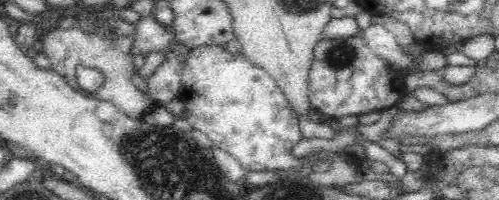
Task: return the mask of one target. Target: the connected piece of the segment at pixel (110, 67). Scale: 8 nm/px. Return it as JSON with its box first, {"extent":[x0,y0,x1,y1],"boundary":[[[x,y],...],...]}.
{"extent":[40,23,154,119],"boundary":[[[67,23],[54,25],[52,30],[44,33],[40,39],[42,51],[50,61],[50,70],[64,76],[70,87],[80,92],[76,84],[76,68],[100,69],[104,74],[104,81],[100,89],[96,90],[94,97],[112,102],[122,113],[129,118],[140,119],[143,113],[154,104],[147,94],[138,90],[132,82],[132,77],[136,73],[134,65],[133,47],[135,44],[132,36],[120,35],[115,40],[108,40],[100,34],[88,34],[80,28],[76,28]]]}

